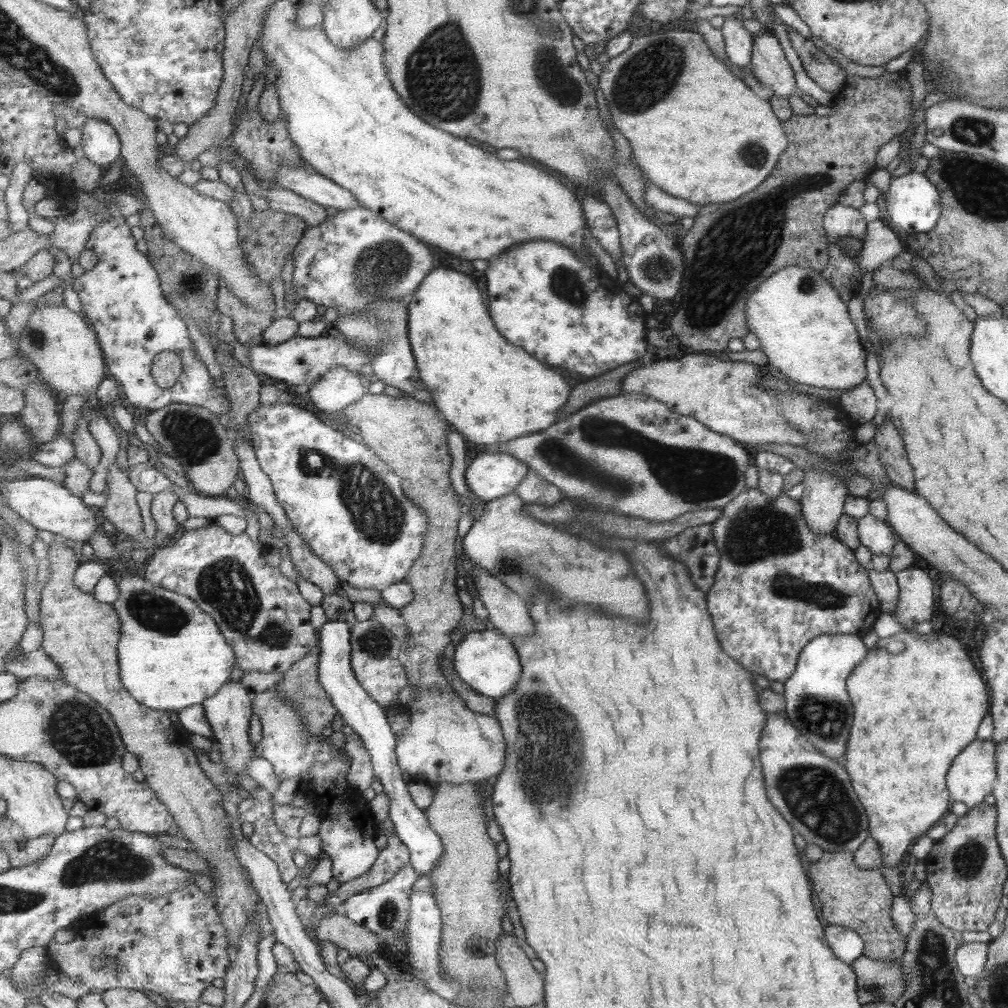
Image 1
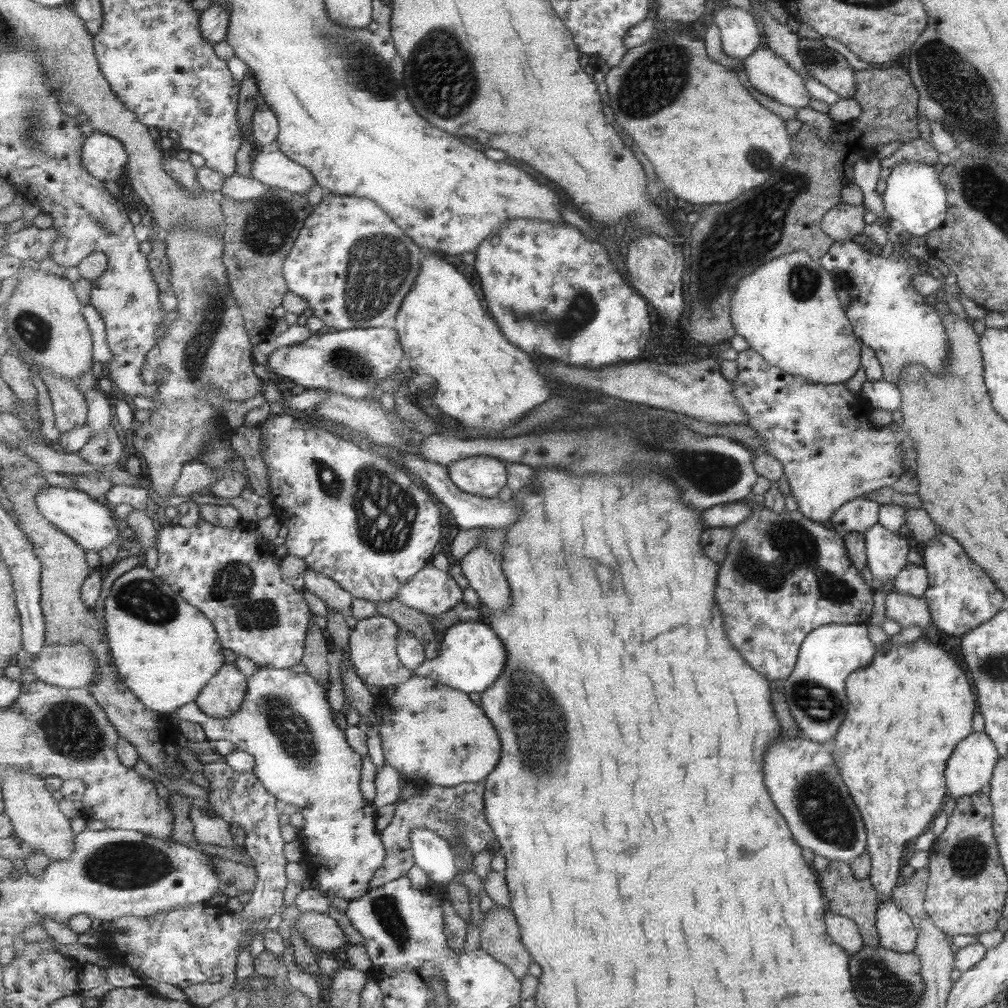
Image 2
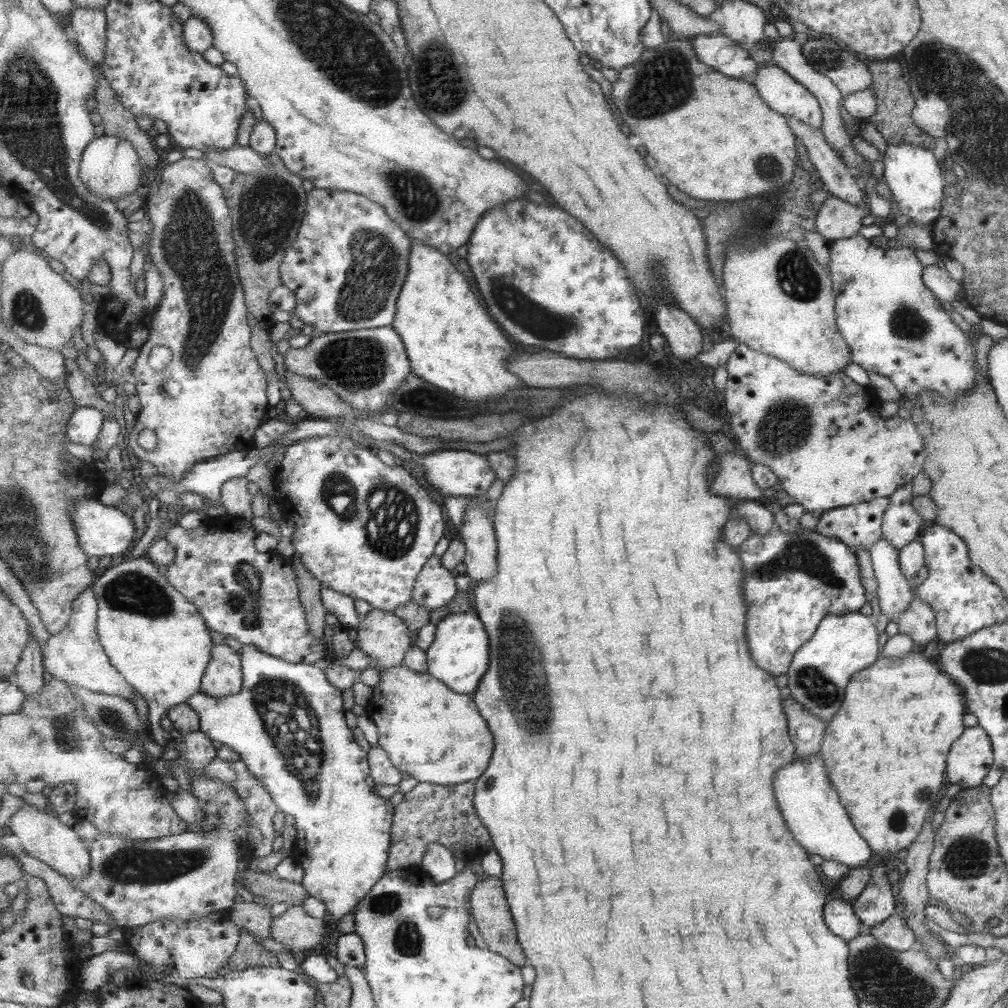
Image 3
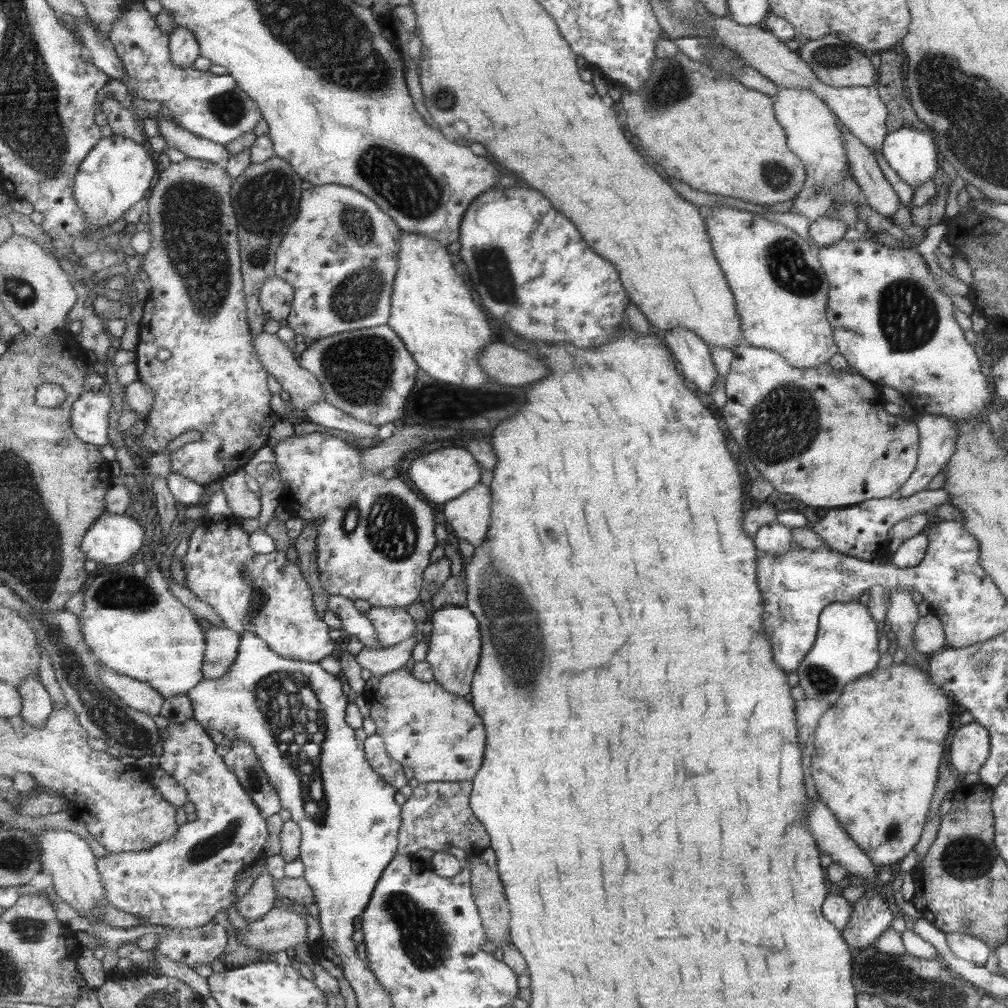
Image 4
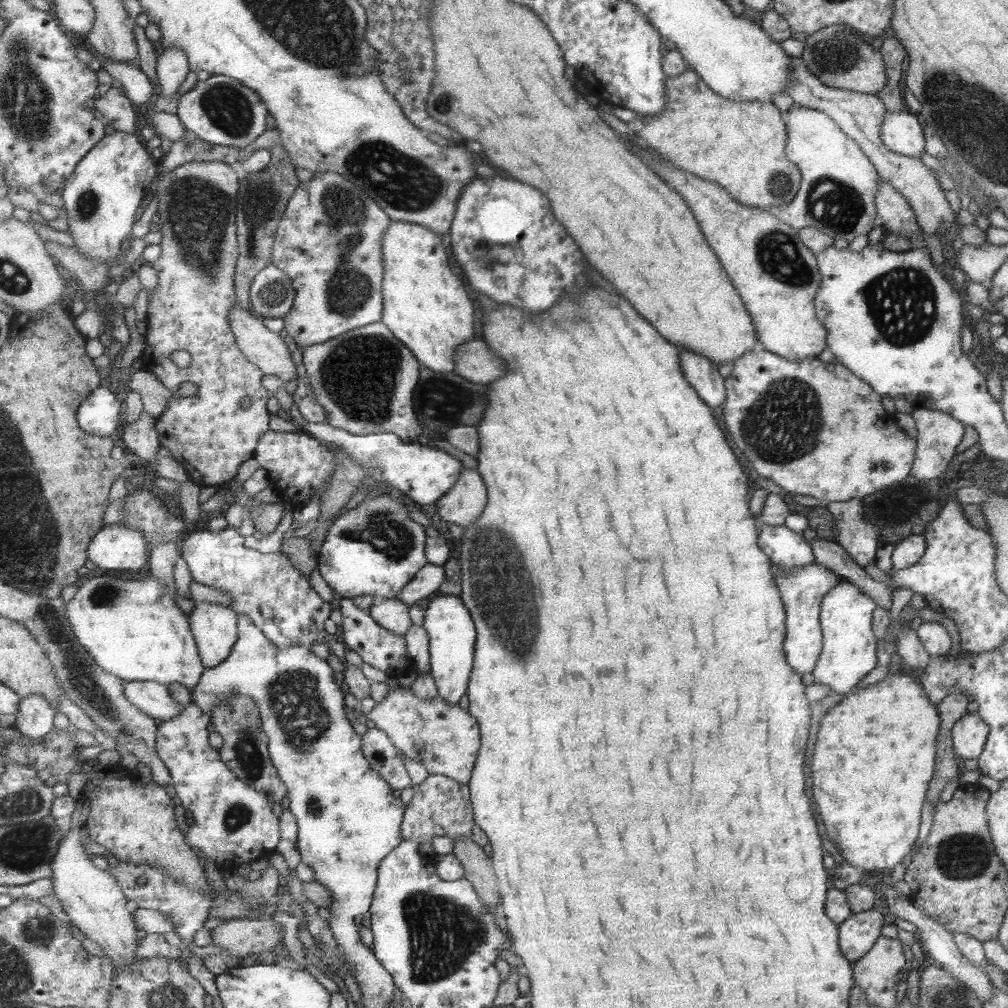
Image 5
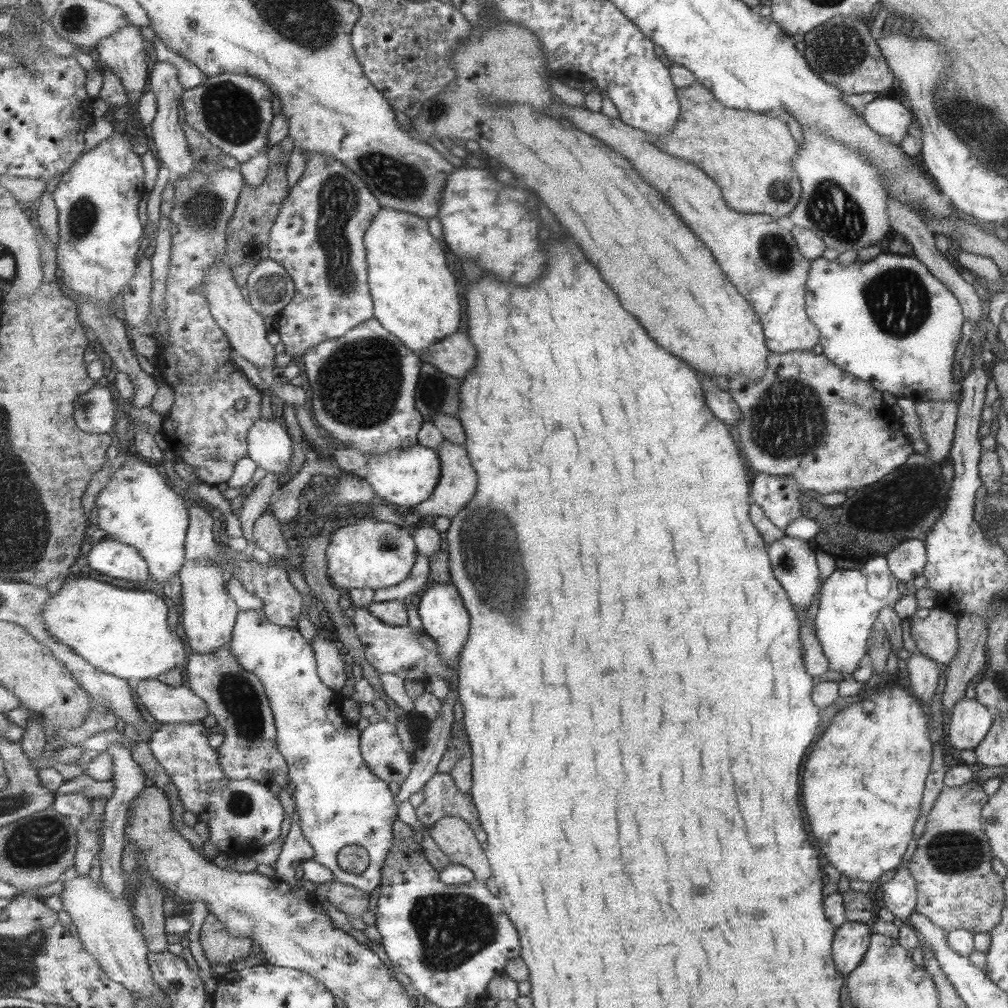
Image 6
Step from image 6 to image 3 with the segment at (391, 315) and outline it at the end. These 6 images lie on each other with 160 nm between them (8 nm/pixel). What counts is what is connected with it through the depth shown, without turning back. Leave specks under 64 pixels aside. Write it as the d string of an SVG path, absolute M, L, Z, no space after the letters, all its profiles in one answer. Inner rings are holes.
M414 242L409 259L409 276L398 298L398 311L393 327L401 335L412 362L412 372L436 387L470 401L500 399L509 391L528 387L506 366L508 358L519 347L497 326L487 308L479 302L469 280L455 268L449 255L425 244Z

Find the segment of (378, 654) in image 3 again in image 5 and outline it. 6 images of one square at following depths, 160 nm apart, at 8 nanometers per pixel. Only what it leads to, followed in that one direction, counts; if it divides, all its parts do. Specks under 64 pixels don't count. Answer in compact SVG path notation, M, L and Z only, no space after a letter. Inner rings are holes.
M390 598L376 600L371 606L370 613L381 626L394 633L403 635L411 628L411 616L409 616L408 603L401 599Z

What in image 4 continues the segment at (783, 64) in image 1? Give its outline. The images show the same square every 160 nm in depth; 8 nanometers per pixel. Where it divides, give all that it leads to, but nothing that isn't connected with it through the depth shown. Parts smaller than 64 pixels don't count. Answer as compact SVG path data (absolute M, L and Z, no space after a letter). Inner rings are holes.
M778 86L778 91L771 98L776 121L787 135L788 149L804 162L805 170L808 170L804 188L792 198L794 203L789 207L789 213L805 216L809 224L815 223L821 216L827 216L827 219L839 221L847 229L853 229L859 220L857 208L865 200L850 173L844 138L835 115L820 98L804 88Z

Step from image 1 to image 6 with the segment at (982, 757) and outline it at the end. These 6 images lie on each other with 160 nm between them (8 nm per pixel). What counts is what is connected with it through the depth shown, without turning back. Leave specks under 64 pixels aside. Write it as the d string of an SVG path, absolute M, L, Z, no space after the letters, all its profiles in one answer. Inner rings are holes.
M963 695L951 708L944 742L957 750L973 750L984 740L991 727L992 712L976 700L969 700Z

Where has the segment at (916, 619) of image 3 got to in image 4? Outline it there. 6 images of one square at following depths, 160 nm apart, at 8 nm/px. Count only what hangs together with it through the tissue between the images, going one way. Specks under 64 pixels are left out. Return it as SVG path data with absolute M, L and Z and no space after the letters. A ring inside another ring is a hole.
M927 613L918 618L913 631L912 646L915 651L927 655L946 648L944 630L936 616Z

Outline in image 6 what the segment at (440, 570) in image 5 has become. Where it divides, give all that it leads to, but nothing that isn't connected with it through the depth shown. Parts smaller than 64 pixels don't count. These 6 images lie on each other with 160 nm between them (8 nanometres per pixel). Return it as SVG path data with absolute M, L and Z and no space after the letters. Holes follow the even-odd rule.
M419 553L417 562L413 567L410 577L399 585L389 586L388 589L376 590L374 602L389 602L407 598L409 595L425 592L432 584L430 577L430 560L424 554Z

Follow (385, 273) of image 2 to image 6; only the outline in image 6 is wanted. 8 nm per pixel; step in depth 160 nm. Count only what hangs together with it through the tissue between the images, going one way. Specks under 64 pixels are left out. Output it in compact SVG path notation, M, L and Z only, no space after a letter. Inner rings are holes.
M329 155L304 156L305 170L291 188L270 234L271 259L289 271L297 288L293 301L276 318L277 331L285 351L296 359L304 357L309 348L342 338L357 325L374 318L375 305L369 285L369 251L365 247L365 234L382 207L370 186L344 162Z

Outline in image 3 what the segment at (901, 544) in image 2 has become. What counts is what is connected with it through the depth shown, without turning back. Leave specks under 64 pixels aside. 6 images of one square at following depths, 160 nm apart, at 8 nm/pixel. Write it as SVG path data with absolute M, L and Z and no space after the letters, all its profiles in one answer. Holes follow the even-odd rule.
M884 538L871 544L868 550L874 577L877 583L876 597L880 612L896 620L912 601L911 584L899 570L898 550Z

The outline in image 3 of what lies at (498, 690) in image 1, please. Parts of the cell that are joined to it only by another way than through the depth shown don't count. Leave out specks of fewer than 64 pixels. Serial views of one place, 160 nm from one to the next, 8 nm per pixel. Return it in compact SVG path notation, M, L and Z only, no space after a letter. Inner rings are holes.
M477 612L448 614L436 627L435 638L428 651L429 670L435 678L452 687L458 694L477 691L490 665L490 638Z

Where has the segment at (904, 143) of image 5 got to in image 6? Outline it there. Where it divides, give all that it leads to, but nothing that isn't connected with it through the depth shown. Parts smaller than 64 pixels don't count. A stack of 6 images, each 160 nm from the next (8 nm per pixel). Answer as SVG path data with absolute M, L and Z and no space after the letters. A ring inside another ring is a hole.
M891 97L873 99L861 109L864 121L870 129L881 135L888 143L899 145L907 124L911 122L909 110Z

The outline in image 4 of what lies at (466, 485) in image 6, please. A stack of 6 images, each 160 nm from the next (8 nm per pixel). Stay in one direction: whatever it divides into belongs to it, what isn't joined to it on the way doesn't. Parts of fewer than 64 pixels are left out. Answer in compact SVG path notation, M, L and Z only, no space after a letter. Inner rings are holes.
M485 484L444 504L444 517L457 537L477 548L485 542L492 519L492 491Z

